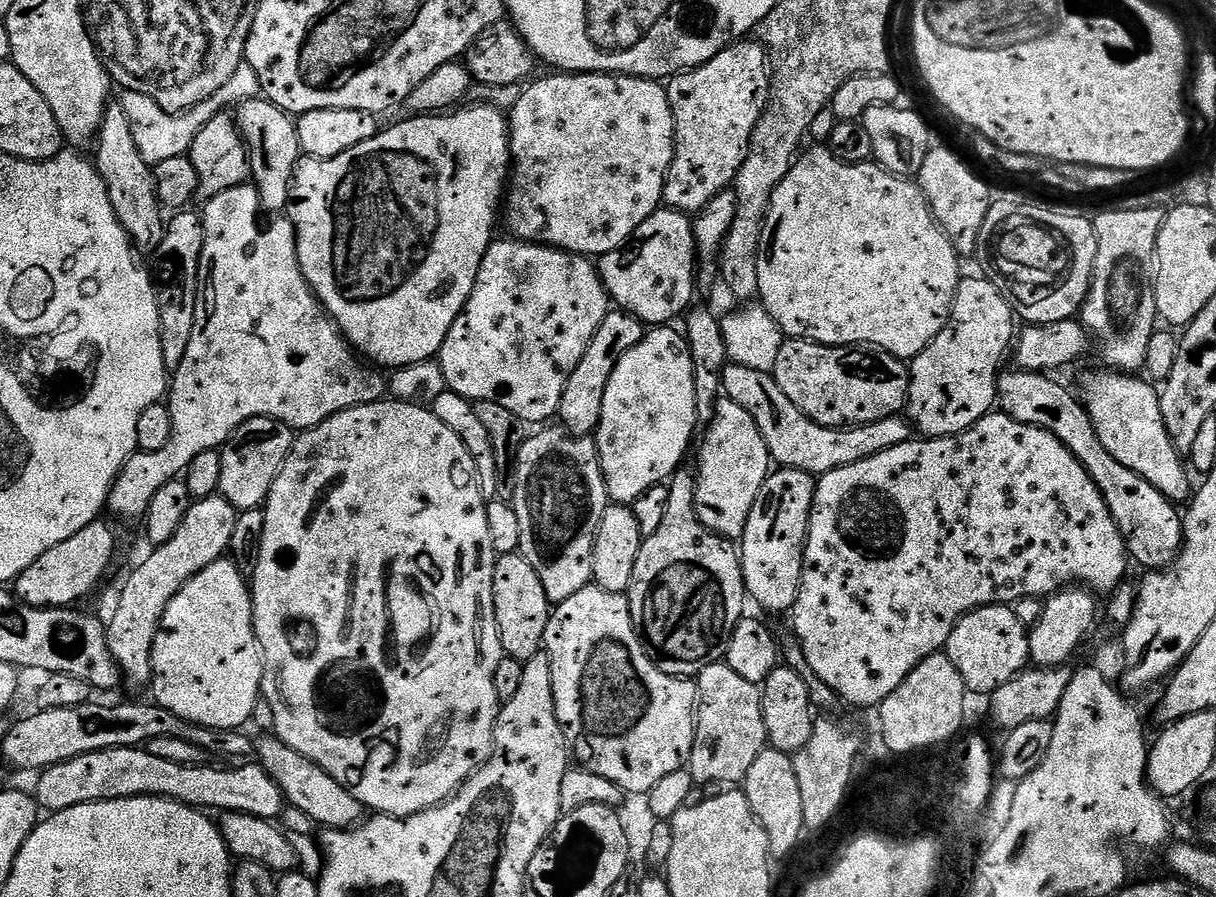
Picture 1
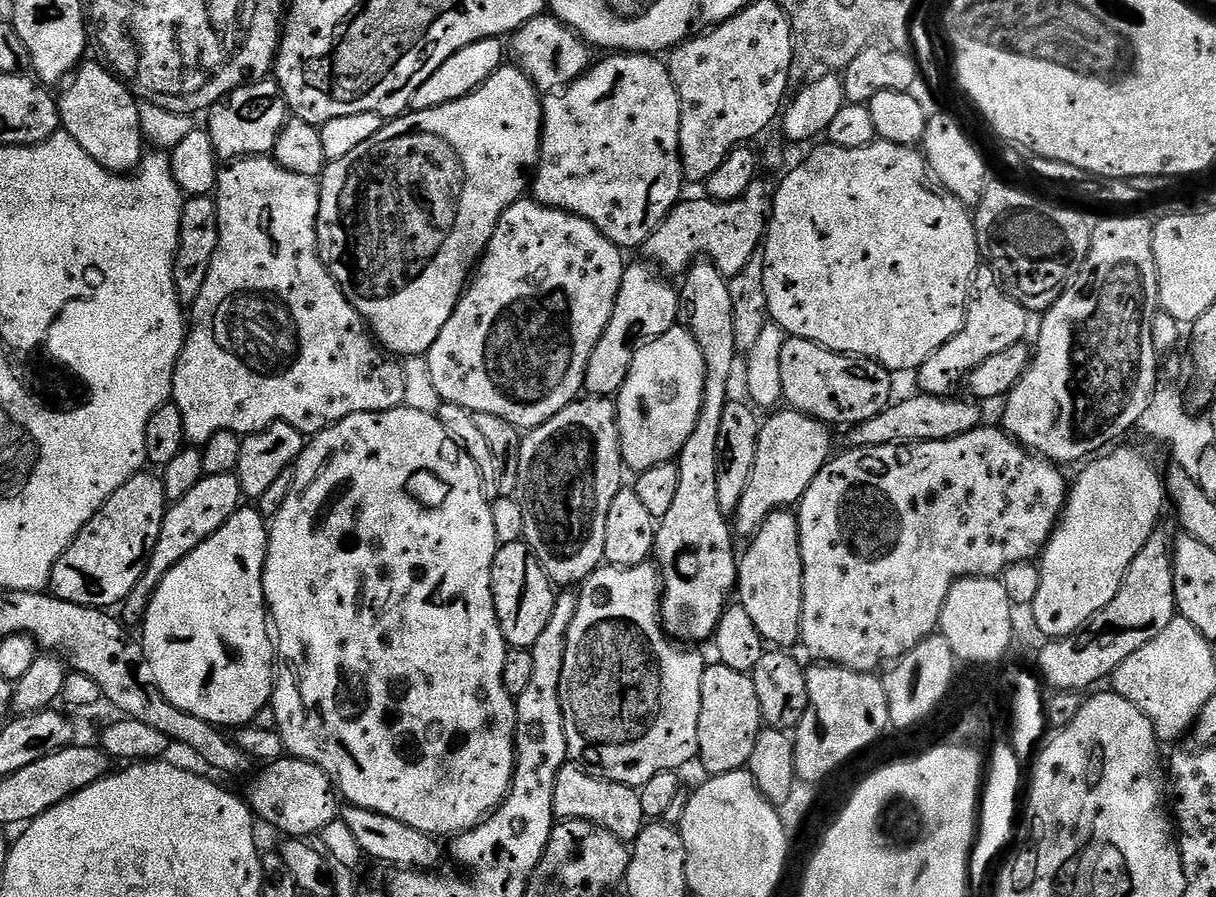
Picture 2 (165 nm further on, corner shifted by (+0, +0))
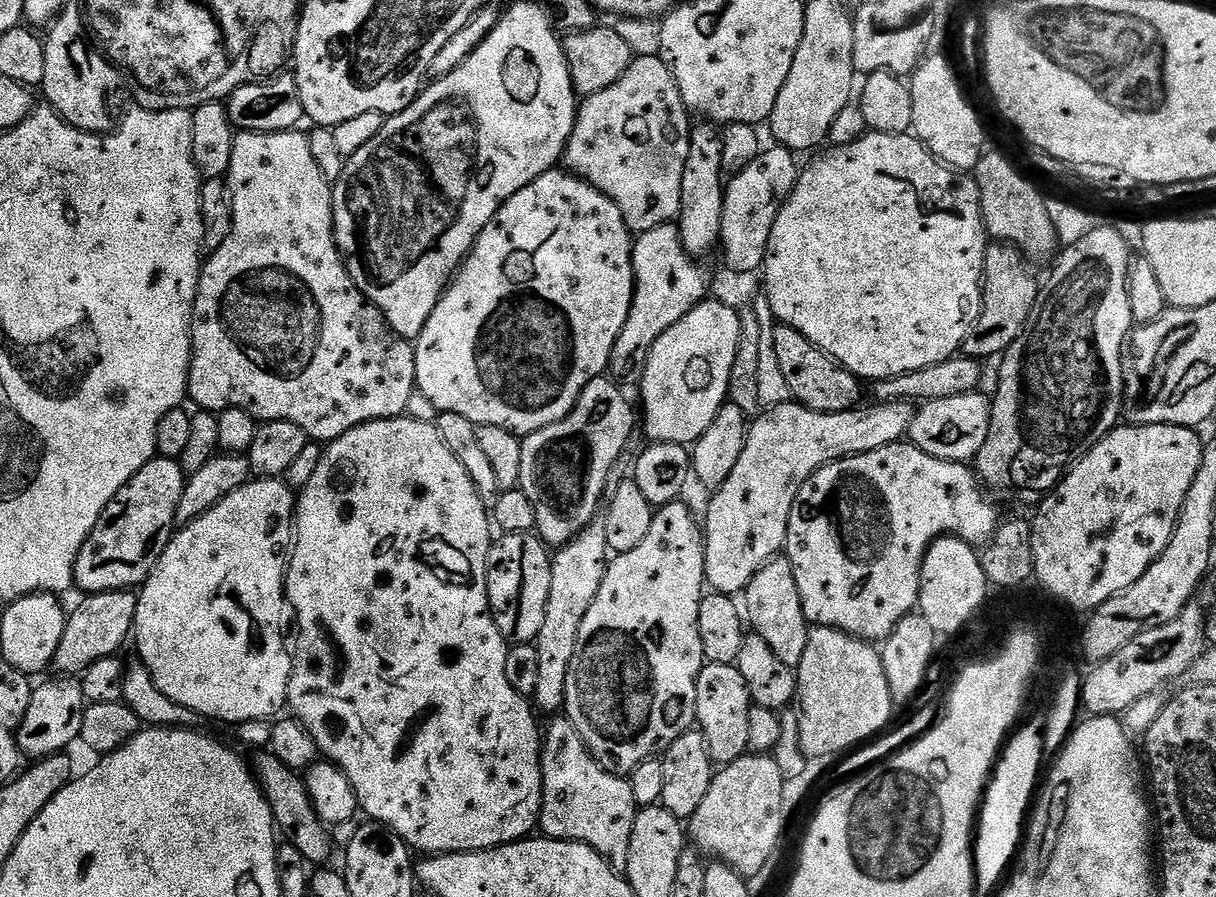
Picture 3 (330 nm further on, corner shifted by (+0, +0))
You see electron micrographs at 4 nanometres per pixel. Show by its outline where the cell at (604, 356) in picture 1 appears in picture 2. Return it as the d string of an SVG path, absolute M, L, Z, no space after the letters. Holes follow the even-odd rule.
M629 263L622 274L622 286L618 286L618 298L614 310L594 346L584 371L583 391L589 396L615 397L619 392L630 362L639 345L666 334L666 330L677 327L678 292L672 288L655 269L645 263Z

